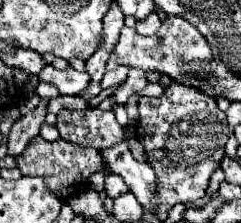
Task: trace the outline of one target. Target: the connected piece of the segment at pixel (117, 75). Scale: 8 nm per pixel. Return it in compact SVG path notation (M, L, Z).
M117 66L115 70L109 70L109 72L103 76L103 80L101 80L101 88L119 86L121 82L125 82L127 72L129 72L129 68L125 68L125 66Z

